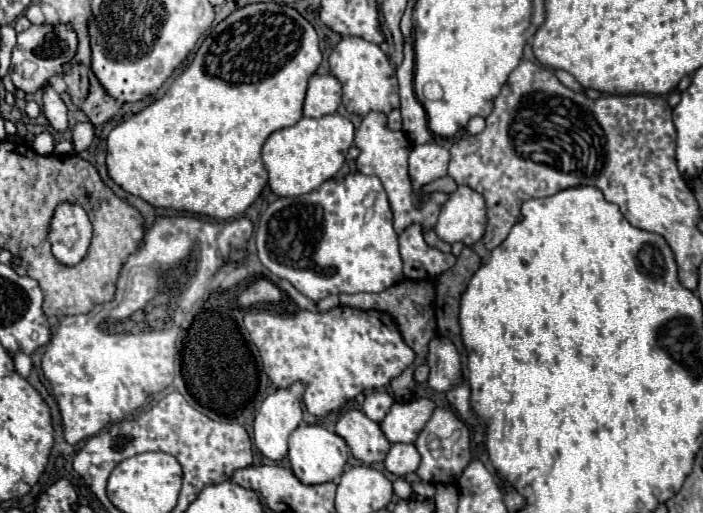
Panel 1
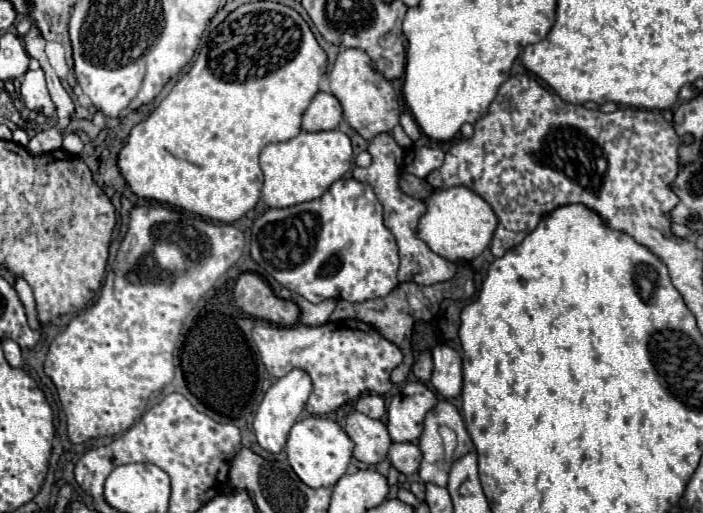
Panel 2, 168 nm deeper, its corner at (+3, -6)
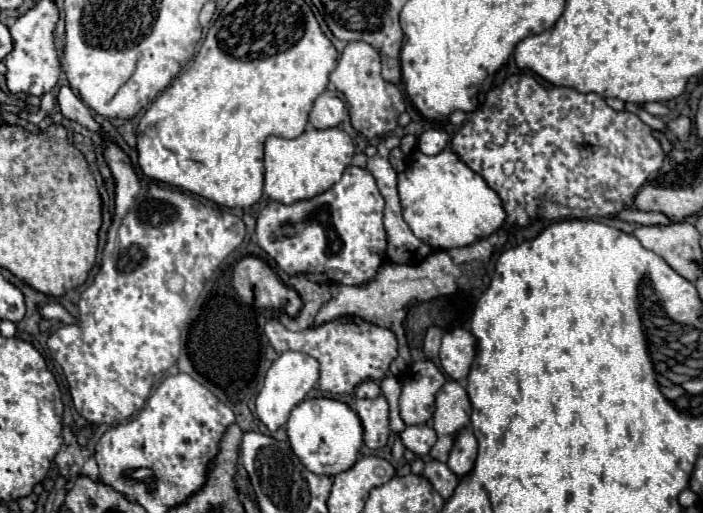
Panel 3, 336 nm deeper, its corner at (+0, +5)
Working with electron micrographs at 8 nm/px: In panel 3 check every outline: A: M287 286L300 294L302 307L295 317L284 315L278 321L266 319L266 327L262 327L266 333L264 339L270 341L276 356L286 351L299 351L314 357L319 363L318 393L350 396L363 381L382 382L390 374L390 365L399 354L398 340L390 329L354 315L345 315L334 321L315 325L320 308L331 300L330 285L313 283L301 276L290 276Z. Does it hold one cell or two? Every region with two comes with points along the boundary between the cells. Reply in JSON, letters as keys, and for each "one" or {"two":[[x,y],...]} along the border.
{"A":{"two":[[282,319],[284,325],[292,330],[301,330],[306,326],[315,325]]}}

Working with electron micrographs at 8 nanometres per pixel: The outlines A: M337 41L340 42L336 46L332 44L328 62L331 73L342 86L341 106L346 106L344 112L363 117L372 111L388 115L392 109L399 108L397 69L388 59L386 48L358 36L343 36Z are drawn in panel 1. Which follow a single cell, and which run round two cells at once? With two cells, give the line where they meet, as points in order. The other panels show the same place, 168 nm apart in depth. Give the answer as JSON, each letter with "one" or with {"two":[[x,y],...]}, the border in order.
{"A":"one"}

